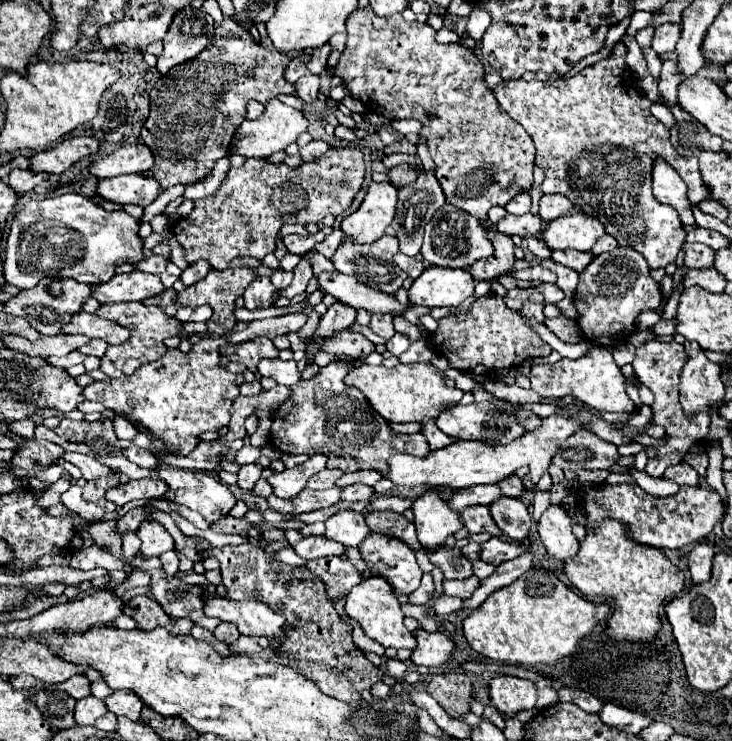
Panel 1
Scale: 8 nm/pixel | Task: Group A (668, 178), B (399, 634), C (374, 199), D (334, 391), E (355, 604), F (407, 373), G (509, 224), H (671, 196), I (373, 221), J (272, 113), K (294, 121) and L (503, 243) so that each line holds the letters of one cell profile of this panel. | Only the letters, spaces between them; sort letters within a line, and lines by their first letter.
A H
B E
C I
D
F
G
J K
L

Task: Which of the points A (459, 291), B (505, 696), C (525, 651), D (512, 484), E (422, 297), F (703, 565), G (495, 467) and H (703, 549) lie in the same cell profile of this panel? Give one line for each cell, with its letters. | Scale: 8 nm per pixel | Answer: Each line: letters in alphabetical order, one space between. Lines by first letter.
A E
B
C
D
F H
G

